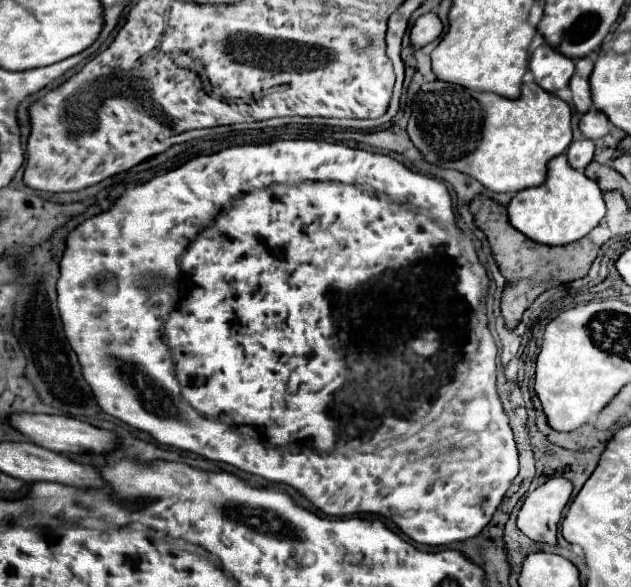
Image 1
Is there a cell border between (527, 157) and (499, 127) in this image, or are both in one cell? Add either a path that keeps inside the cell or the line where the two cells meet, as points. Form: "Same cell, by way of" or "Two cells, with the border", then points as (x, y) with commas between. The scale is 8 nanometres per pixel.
Same cell, by way of (508, 148)

